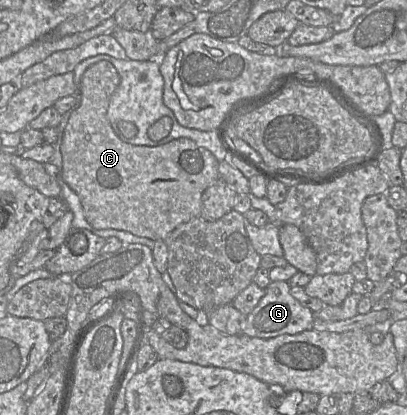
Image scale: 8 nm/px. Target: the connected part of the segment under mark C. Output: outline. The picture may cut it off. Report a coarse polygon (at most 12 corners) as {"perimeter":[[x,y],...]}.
{"perimeter":[[86,69],[51,163],[95,229],[153,241],[200,217],[219,161],[122,141],[120,76]]}

